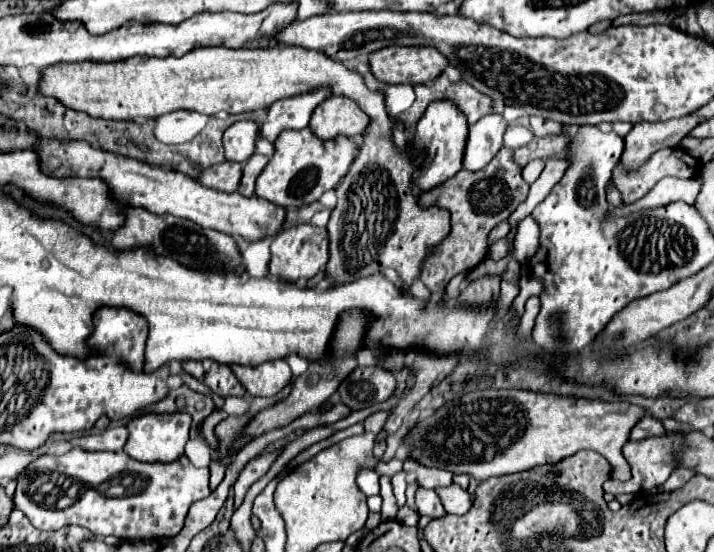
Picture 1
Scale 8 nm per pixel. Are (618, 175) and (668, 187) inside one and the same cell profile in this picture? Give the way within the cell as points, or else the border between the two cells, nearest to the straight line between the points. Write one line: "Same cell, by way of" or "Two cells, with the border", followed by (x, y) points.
Two cells, with the border (624, 205), (634, 204), (643, 196), (646, 196), (657, 185), (657, 182), (664, 177), (676, 176), (677, 178), (684, 179), (694, 177)

